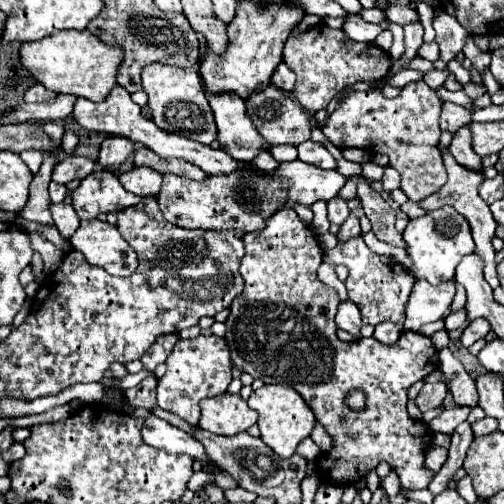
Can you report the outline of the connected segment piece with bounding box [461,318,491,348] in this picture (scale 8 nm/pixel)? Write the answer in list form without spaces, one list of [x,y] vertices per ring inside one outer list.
[[[483,318],[473,320],[473,322],[463,330],[463,334],[461,334],[461,344],[463,344],[465,348],[469,348],[475,340],[485,338],[485,334],[487,334],[489,330],[491,330],[491,326],[489,326],[487,320],[483,320]]]

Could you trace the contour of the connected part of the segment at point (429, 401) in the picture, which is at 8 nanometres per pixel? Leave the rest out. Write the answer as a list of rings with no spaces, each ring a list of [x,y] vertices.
[[[437,382],[437,384],[425,384],[419,392],[419,396],[415,398],[415,404],[419,406],[421,412],[427,412],[435,406],[439,406],[443,400],[445,400],[445,394],[447,394],[447,388],[443,382]]]

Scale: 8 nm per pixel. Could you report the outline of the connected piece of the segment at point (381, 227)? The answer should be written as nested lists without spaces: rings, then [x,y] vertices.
[[[349,176],[347,180],[357,180],[357,200],[361,202],[365,216],[373,224],[373,234],[383,242],[389,242],[393,246],[403,246],[401,234],[395,230],[395,212],[383,200],[383,196],[375,192],[363,176]]]

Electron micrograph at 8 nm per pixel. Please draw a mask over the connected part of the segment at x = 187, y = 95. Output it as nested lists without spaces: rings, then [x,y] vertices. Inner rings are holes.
[[[149,64],[143,74],[143,90],[149,96],[149,110],[153,114],[153,122],[165,130],[175,132],[179,136],[187,136],[189,140],[197,140],[201,144],[211,144],[217,138],[217,128],[213,124],[213,114],[209,102],[203,94],[201,76],[197,70],[179,70],[167,64]]]

